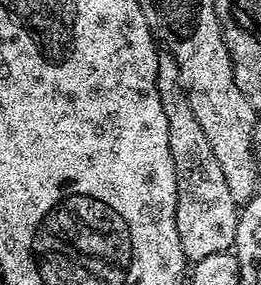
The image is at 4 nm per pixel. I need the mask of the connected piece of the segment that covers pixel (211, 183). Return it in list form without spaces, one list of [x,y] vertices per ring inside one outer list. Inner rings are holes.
[[[168,53],[158,56],[158,76],[156,89],[160,93],[160,105],[164,105],[164,117],[168,117],[168,145],[172,149],[172,161],[176,165],[176,233],[180,233],[180,249],[184,249],[184,257],[191,264],[204,261],[204,257],[212,257],[212,253],[230,251],[236,241],[236,225],[240,204],[228,193],[228,185],[224,182],[224,172],[216,161],[216,153],[212,153],[212,145],[208,145],[208,136],[200,129],[200,121],[196,121],[196,113],[192,113],[192,105],[186,96],[186,90],[180,77],[180,65]]]

